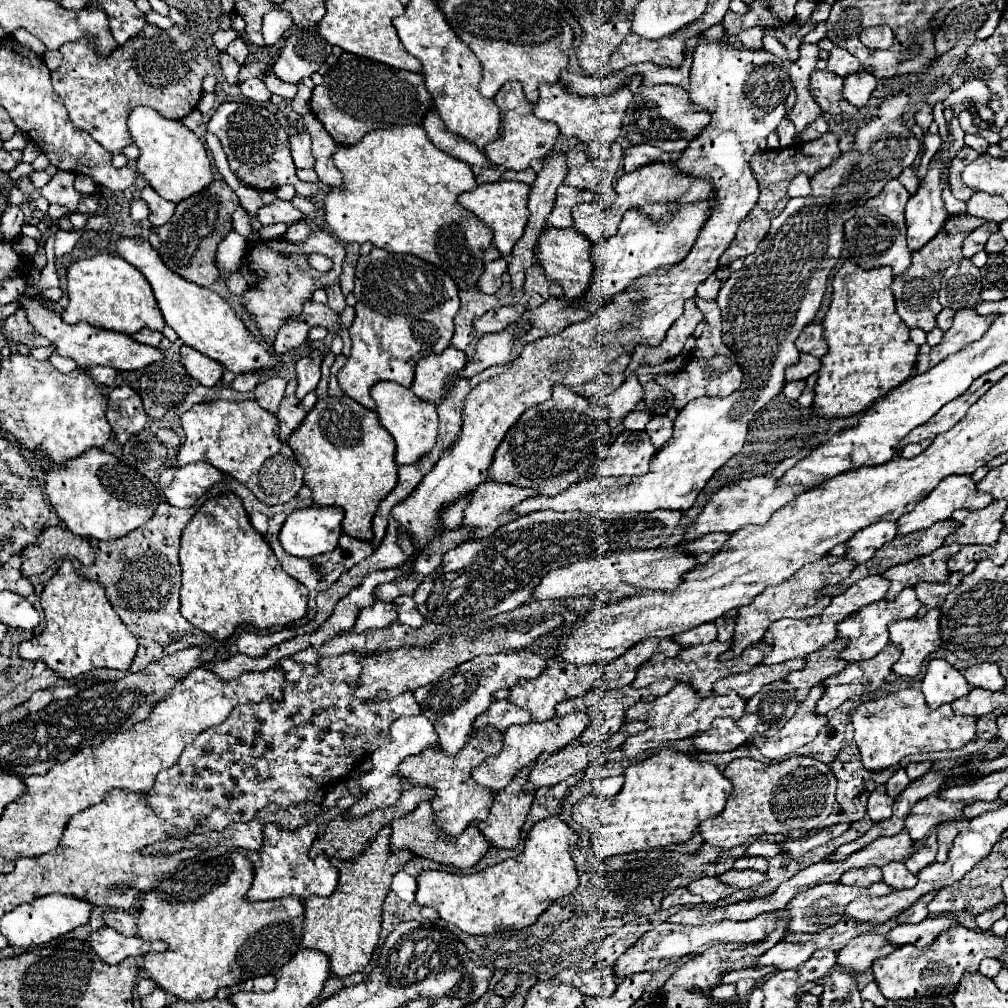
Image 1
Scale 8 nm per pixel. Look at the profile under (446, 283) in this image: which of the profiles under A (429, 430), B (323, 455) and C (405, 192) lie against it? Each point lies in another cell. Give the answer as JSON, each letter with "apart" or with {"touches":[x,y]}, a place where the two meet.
{"A":{"touches":[381,381]},"B":{"touches":[359,403]},"C":{"touches":[422,259]}}

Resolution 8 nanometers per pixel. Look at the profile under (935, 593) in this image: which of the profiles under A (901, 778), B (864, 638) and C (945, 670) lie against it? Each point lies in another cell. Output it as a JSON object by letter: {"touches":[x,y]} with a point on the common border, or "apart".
{"A":"apart","B":{"touches":[918,599]},"C":"apart"}

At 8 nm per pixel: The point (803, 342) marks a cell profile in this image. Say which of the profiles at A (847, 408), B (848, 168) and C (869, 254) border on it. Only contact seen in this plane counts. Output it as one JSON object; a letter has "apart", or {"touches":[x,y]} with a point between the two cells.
{"A":{"touches":[823,340]},"B":{"touches":[798,336]},"C":"apart"}

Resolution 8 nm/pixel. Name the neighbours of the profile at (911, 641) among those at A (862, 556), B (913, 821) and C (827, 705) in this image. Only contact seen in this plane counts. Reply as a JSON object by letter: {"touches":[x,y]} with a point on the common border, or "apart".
{"A":"apart","B":"apart","C":{"touches":[898,656]}}

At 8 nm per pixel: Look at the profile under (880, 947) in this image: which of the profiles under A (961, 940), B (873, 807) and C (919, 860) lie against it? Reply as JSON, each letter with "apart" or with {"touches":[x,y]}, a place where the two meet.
{"A":{"touches":[883,956]},"B":"apart","C":"apart"}

